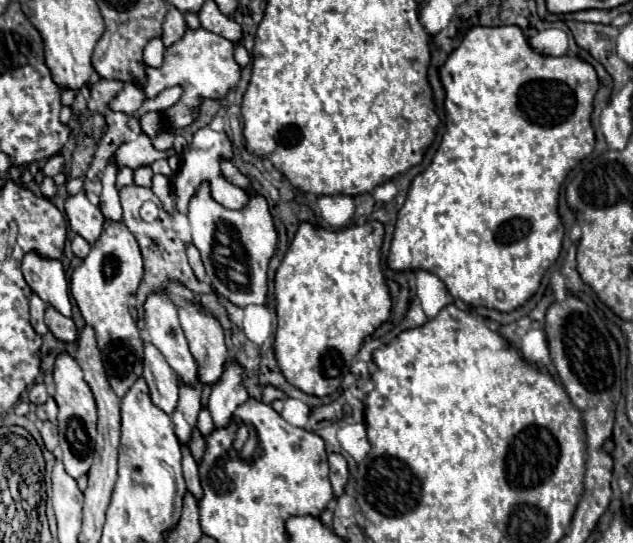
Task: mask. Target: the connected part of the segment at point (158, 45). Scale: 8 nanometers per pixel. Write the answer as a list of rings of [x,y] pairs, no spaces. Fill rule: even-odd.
[[[155,36],[155,40],[149,40],[149,42],[147,42],[147,48],[143,50],[143,62],[145,62],[147,66],[159,68],[161,62],[163,62],[163,50],[165,50],[165,46],[163,46],[161,38]]]

